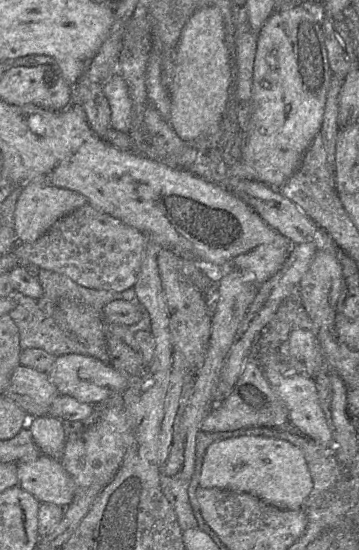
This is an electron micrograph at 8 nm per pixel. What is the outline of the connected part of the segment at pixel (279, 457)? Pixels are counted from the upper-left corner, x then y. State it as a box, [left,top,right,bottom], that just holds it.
[199,436,313,510]

